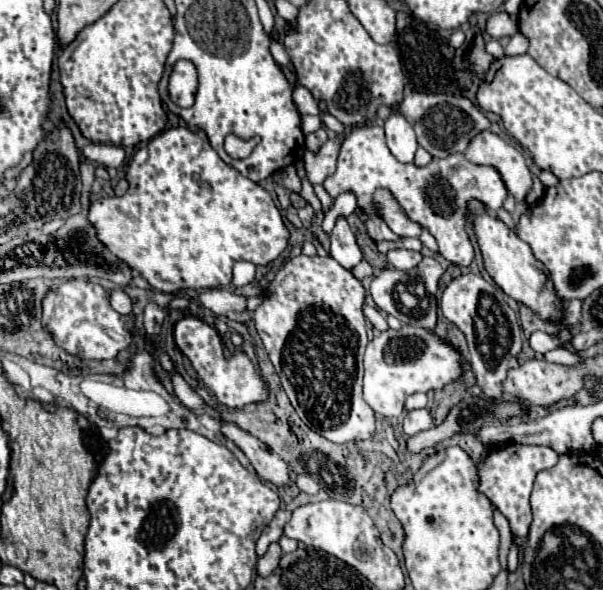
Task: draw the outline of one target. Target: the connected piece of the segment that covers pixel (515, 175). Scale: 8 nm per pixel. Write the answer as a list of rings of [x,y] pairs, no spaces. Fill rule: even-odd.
[[[486,130],[486,132],[478,134],[478,138],[474,138],[474,142],[470,142],[470,146],[466,150],[466,158],[472,164],[494,166],[498,170],[498,174],[502,176],[502,180],[506,180],[504,186],[506,186],[508,194],[516,202],[524,202],[526,194],[532,188],[532,172],[528,170],[526,160],[516,146],[508,144],[494,132]]]

